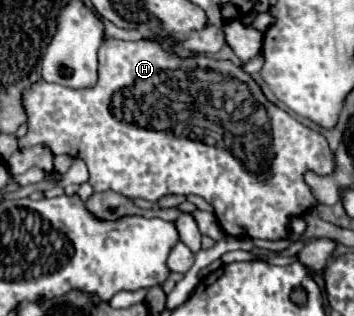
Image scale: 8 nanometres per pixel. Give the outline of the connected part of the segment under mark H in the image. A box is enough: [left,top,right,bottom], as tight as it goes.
[19,38,333,240]

